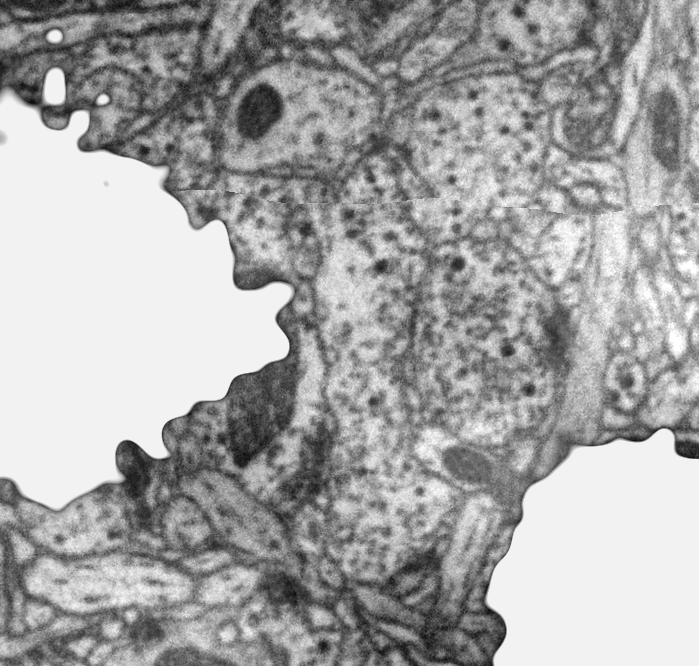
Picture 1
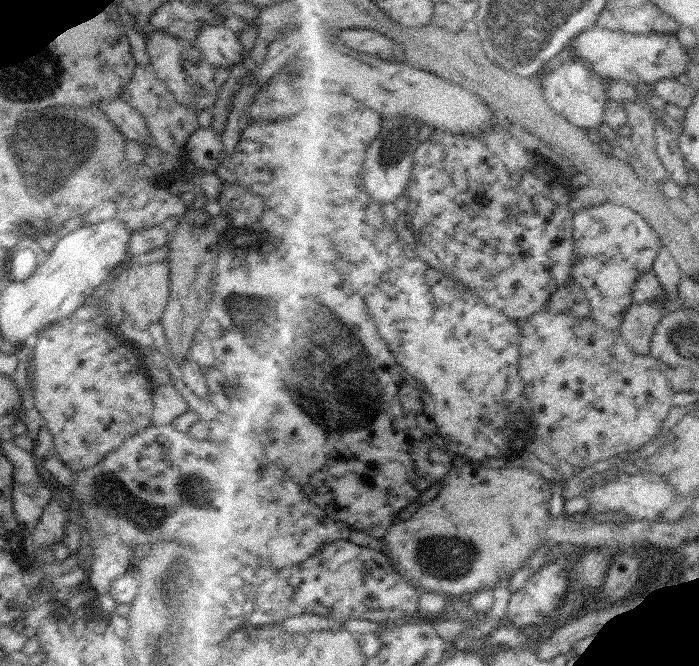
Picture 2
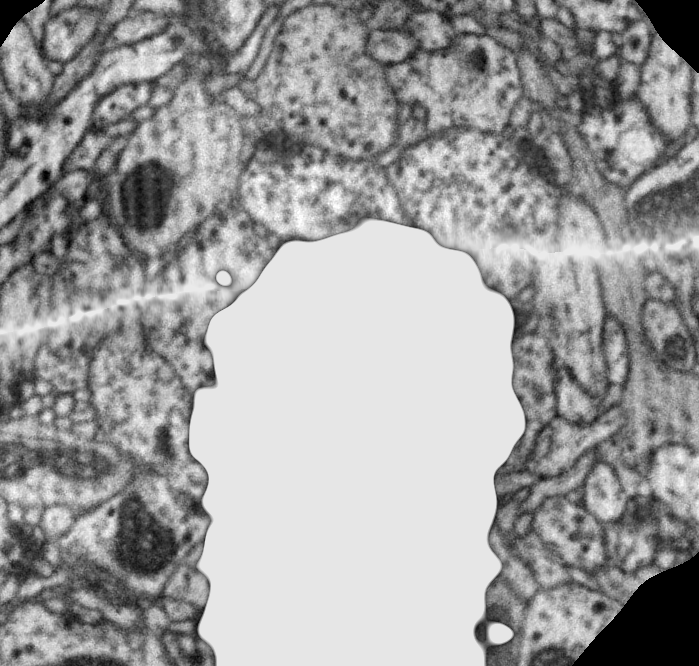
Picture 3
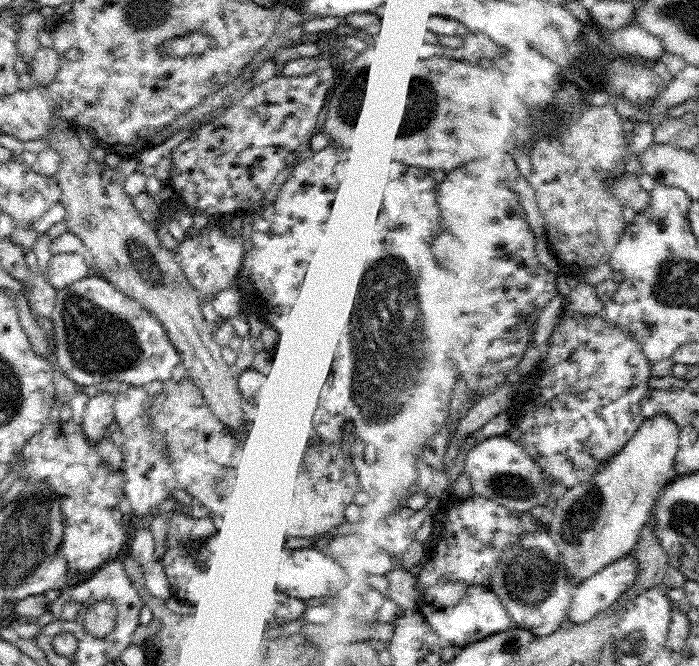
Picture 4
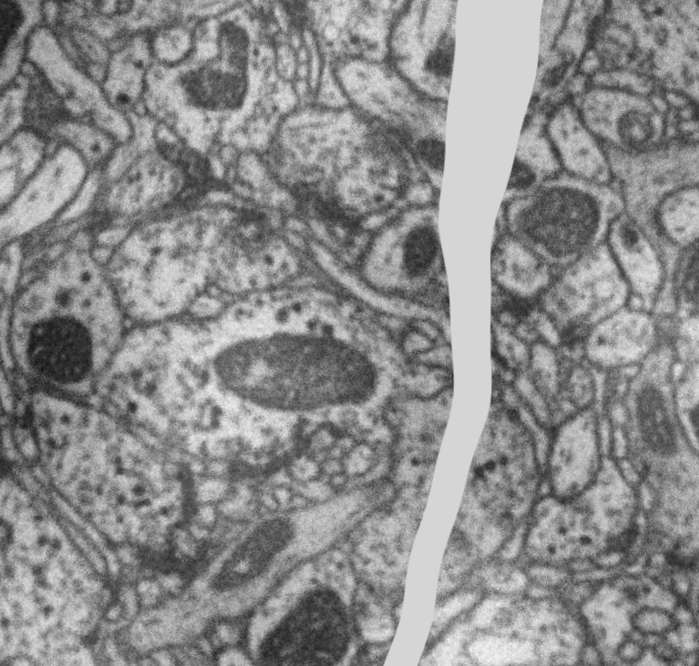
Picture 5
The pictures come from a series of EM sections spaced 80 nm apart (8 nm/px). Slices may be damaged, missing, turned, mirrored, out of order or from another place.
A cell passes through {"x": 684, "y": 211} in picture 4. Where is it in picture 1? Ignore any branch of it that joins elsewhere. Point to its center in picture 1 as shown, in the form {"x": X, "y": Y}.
{"x": 556, "y": 244}

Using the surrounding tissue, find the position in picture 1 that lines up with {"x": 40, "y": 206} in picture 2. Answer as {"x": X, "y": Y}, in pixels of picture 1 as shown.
{"x": 159, "y": 651}

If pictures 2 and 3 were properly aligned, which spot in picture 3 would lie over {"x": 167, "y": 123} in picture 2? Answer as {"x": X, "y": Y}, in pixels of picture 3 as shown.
{"x": 525, "y": 548}

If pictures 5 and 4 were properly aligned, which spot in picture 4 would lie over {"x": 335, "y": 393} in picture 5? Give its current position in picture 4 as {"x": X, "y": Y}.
{"x": 366, "y": 366}

